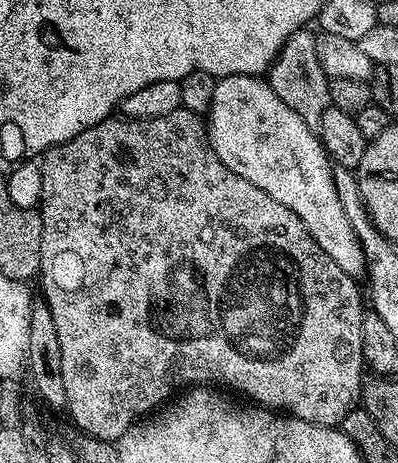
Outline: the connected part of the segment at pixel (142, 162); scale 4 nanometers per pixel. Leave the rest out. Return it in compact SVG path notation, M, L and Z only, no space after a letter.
M181 106L170 114L149 120L116 119L109 118L82 130L82 134L48 149L39 161L41 196L38 211L42 218L42 250L38 281L44 291L41 292L42 299L50 306L54 331L58 334L58 347L62 350L66 412L72 415L81 433L93 436L96 440L119 441L127 428L155 412L177 390L185 386L211 384L225 389L233 388L249 396L253 405L297 416L299 420L339 425L348 411L357 407L366 379L362 354L362 322L366 304L362 299L362 288L356 285L357 281L347 276L342 266L338 266L338 262L334 262L334 258L330 258L330 254L326 254L322 246L314 242L306 226L302 226L298 214L286 210L282 202L274 202L274 198L258 190L254 182L246 182L246 178L231 172L212 153L205 121L197 113Z

